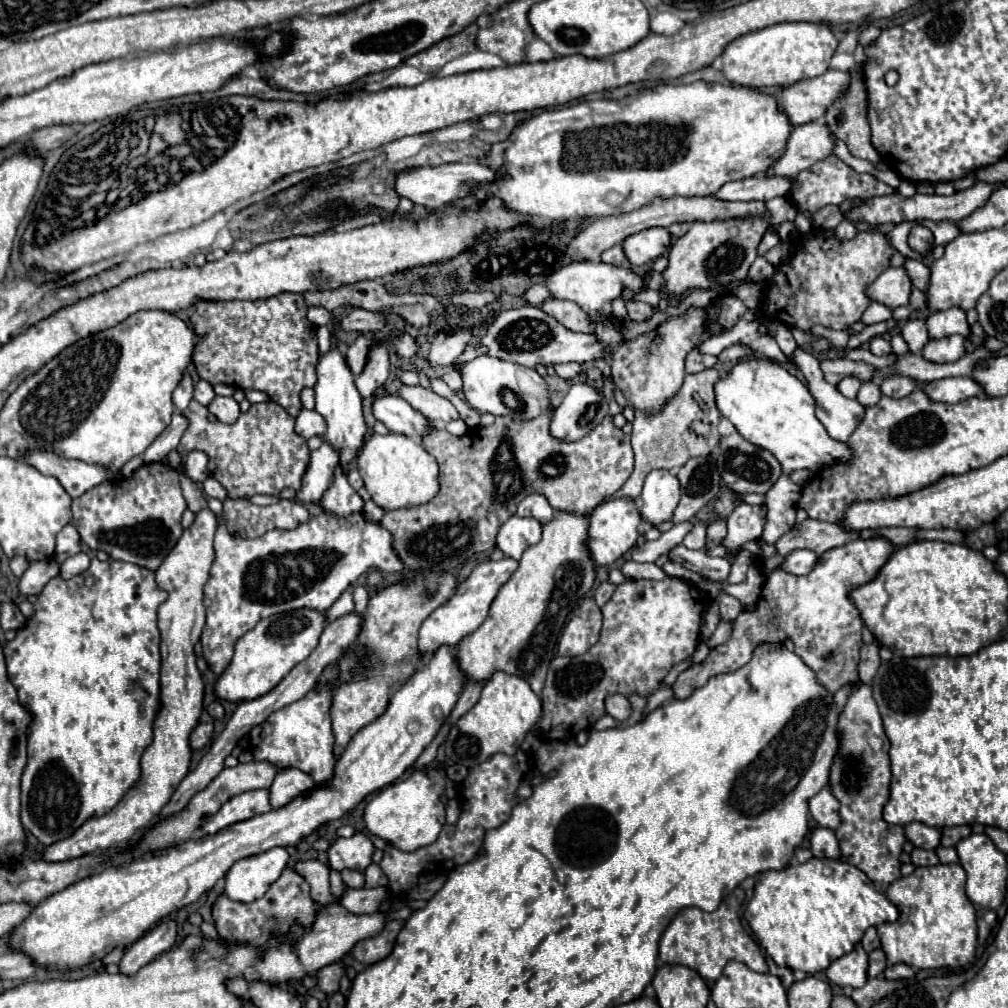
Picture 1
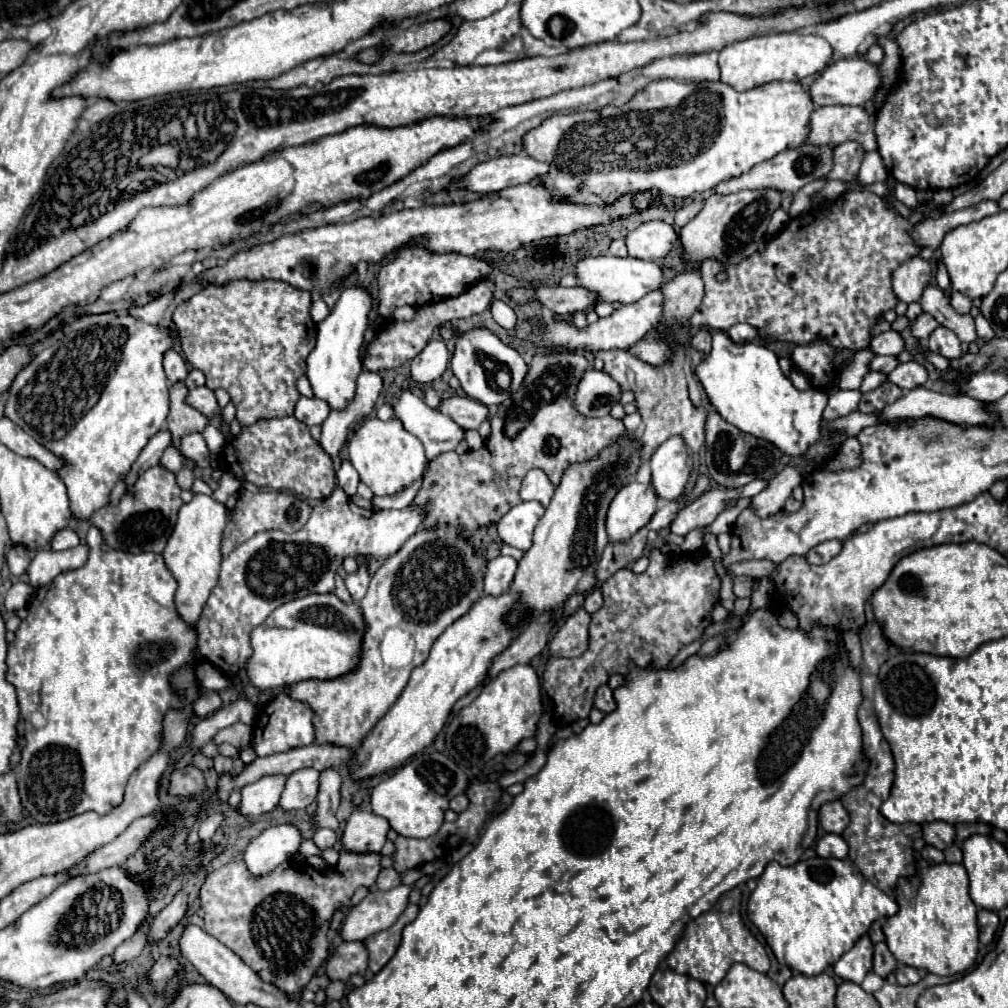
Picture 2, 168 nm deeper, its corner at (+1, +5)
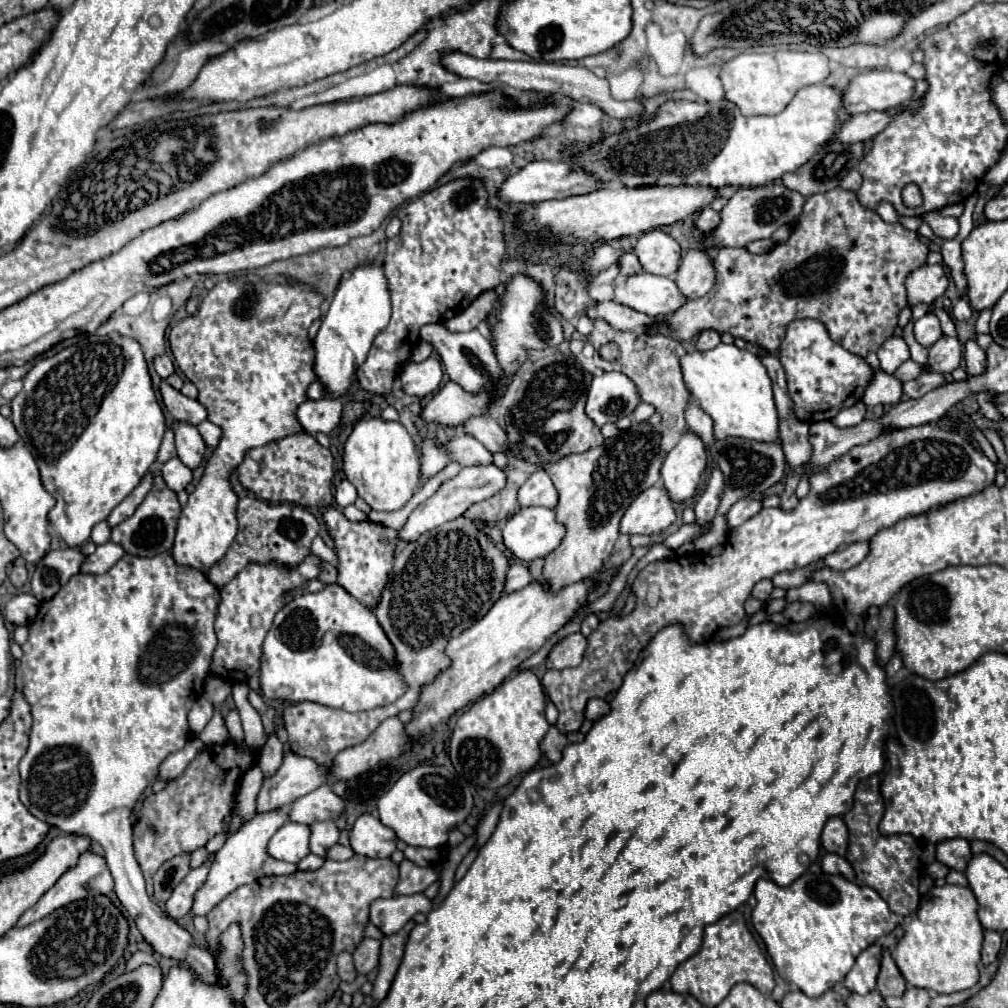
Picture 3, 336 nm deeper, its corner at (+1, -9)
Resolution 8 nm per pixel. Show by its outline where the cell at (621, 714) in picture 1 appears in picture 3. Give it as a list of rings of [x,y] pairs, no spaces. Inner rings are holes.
[[[589,700],[587,708],[585,708],[585,718],[591,722],[597,722],[599,718],[603,718],[609,712],[609,704],[605,700]]]

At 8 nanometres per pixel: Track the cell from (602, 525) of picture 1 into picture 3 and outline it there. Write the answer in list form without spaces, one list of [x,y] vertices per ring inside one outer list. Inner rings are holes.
[[[651,486],[627,508],[621,520],[621,534],[657,534],[675,522],[675,504],[667,490]]]

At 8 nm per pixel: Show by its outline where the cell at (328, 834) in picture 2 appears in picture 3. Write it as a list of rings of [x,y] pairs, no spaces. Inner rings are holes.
[[[335,844],[327,854],[327,858],[331,858],[331,860],[347,860],[351,856],[353,856],[353,850],[347,846],[341,846],[341,844]]]

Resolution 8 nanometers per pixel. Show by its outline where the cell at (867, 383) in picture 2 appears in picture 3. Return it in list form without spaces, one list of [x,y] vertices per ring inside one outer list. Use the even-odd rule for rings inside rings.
[[[877,370],[869,388],[863,394],[863,402],[867,406],[877,406],[877,404],[891,406],[897,404],[901,396],[903,396],[903,382],[883,370]]]

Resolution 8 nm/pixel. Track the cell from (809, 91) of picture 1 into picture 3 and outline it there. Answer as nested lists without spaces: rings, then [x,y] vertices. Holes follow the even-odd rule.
[[[871,70],[853,78],[845,88],[843,104],[849,114],[887,110],[911,100],[913,92],[915,80],[911,76],[893,70]]]

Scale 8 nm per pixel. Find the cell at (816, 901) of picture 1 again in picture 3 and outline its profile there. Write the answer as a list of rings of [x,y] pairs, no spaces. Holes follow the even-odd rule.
[[[807,872],[787,888],[771,880],[759,880],[755,898],[757,906],[751,922],[763,938],[779,976],[811,998],[843,982],[855,958],[895,928],[887,902],[873,888],[861,888],[843,876]]]

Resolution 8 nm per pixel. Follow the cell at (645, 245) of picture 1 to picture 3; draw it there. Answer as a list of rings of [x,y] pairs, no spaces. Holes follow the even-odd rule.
[[[651,230],[639,236],[635,254],[643,264],[643,270],[657,276],[671,276],[679,268],[681,248],[675,238],[661,230]]]

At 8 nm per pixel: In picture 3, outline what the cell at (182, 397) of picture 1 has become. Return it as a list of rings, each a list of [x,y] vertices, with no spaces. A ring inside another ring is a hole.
[[[155,356],[155,358],[153,358],[153,368],[155,368],[155,372],[157,372],[161,378],[167,378],[167,376],[171,376],[171,374],[175,372],[173,362],[169,360],[169,356]]]

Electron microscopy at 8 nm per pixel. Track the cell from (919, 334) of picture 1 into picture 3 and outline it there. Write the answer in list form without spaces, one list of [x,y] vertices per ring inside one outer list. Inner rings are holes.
[[[925,314],[923,318],[919,318],[919,320],[915,322],[913,334],[915,334],[917,342],[919,342],[921,346],[925,346],[925,348],[929,348],[931,344],[935,344],[935,342],[943,336],[941,326],[939,326],[939,320],[937,320],[935,314]]]

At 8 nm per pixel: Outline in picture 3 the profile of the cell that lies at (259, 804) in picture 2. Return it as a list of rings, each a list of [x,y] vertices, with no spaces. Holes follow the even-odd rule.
[[[287,752],[277,774],[265,778],[257,796],[257,812],[289,808],[297,798],[329,782],[329,768],[311,758]]]

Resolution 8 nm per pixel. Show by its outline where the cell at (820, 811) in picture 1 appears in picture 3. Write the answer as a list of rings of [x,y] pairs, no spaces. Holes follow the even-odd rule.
[[[841,818],[827,820],[821,834],[821,842],[823,848],[831,854],[839,854],[839,856],[847,854],[847,826],[843,824]]]

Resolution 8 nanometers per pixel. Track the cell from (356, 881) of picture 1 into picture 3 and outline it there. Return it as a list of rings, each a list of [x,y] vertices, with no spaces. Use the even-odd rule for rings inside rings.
[[[309,854],[309,856],[303,858],[303,862],[297,864],[297,868],[299,868],[299,870],[317,870],[321,864],[323,864],[323,858],[321,858],[321,856]]]

